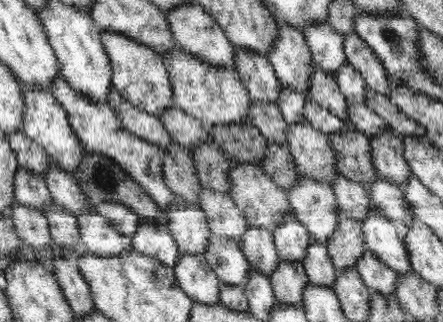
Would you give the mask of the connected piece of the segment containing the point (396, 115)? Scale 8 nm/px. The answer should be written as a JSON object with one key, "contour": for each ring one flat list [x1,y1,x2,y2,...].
{"contour":[[367,88,366,97,364,98,366,98,364,103,367,107,375,111,377,115,380,115,390,125,396,135,426,138,427,129,414,119,411,119,406,113,403,113,388,96]]}

